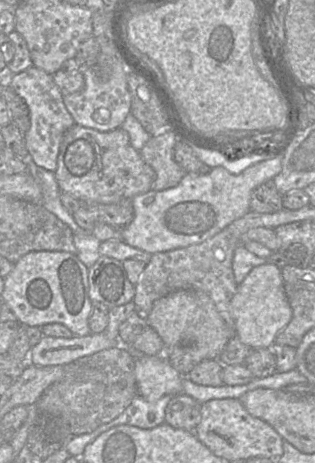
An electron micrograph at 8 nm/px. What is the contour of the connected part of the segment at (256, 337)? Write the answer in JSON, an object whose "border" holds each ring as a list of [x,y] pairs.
{"border":[[[265,263],[254,267],[238,284],[230,301],[231,316],[234,320],[234,334],[252,349],[270,348],[277,334],[292,319],[292,308],[285,294],[281,269]]]}

